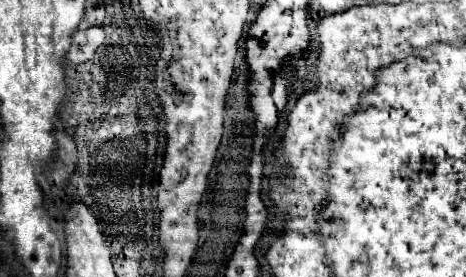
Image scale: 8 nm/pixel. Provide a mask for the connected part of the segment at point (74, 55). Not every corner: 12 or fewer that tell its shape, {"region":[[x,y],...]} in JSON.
{"region":[[103,27],[73,35],[67,63],[79,65],[105,43]]}

